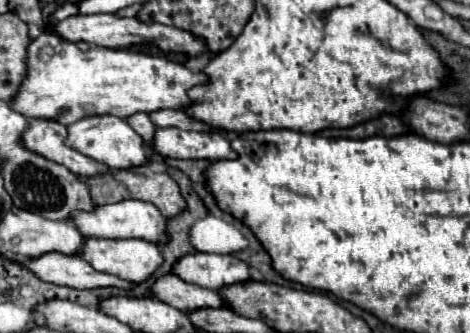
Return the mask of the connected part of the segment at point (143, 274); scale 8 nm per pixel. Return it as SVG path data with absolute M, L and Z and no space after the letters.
M87 238L87 252L81 256L95 270L131 282L145 282L163 264L163 252L147 240L95 240Z

